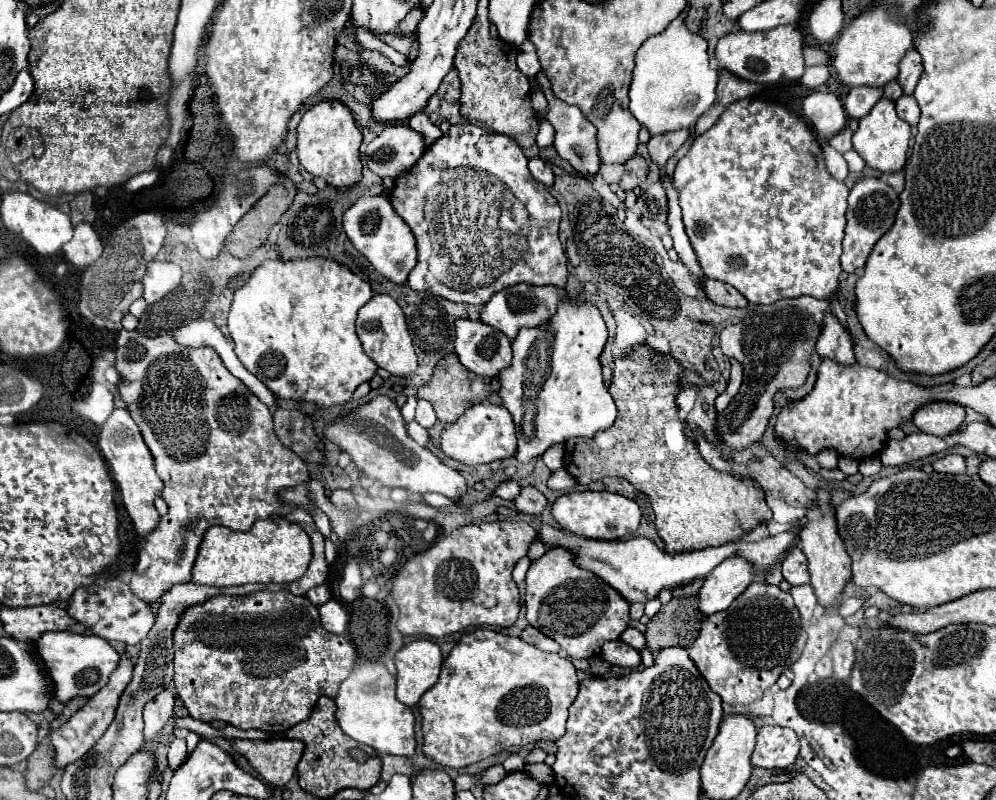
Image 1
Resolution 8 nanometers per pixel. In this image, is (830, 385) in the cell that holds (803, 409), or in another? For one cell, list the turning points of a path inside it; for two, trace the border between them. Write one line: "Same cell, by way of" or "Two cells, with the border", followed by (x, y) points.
Same cell, by way of (818, 399)

